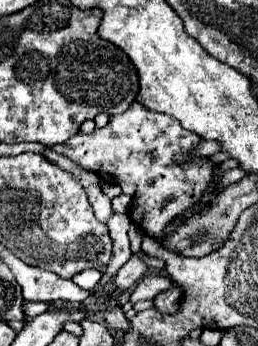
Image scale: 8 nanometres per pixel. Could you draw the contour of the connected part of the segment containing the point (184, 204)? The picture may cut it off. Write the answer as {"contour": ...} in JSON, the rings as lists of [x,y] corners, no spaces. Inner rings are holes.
{"contour":[[[134,102],[130,110],[112,116],[104,128],[94,128],[90,134],[78,132],[64,144],[52,146],[52,150],[102,178],[136,184],[138,190],[132,198],[130,218],[146,234],[160,236],[176,216],[198,204],[204,190],[204,172],[216,172],[216,166],[208,158],[192,158],[182,166],[174,162],[178,152],[192,152],[200,142],[202,138],[194,132],[186,132],[172,116],[150,112]]]}

